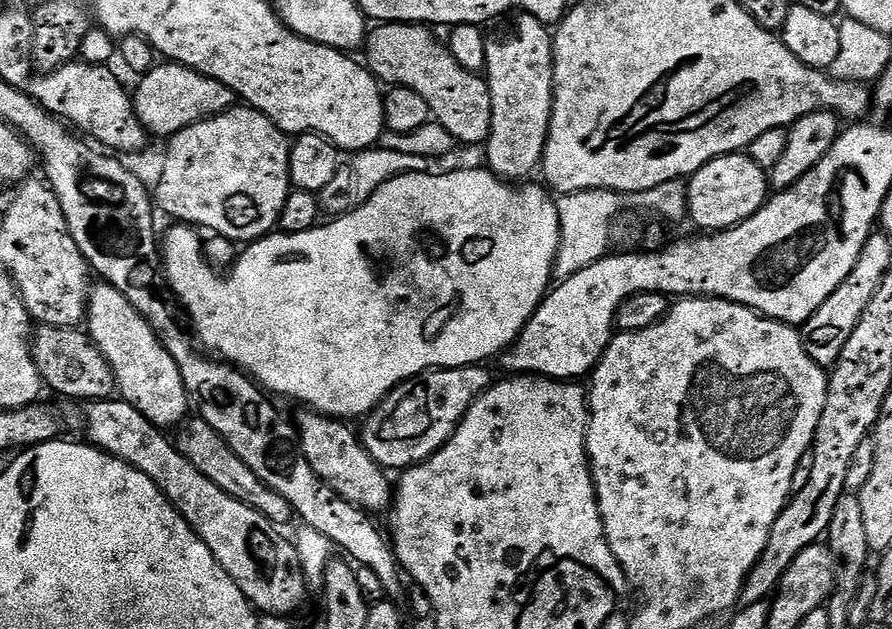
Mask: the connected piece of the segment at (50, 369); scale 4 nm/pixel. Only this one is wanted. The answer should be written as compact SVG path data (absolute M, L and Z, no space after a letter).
M39 325L32 333L32 357L41 381L68 400L95 402L109 399L116 392L116 379L106 358L87 331L79 327Z

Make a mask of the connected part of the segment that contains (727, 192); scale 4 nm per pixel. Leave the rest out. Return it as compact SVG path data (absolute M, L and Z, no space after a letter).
M731 152L725 156L715 156L706 162L687 181L687 219L697 224L697 229L709 233L722 232L733 228L756 213L770 199L770 176L758 162L754 162L744 152Z

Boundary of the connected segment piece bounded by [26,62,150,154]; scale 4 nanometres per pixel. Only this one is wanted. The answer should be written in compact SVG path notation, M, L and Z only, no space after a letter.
M83 62L63 64L53 72L36 74L36 77L26 85L26 91L47 112L60 117L73 129L81 128L76 130L83 133L85 137L93 136L88 138L95 141L97 145L105 144L100 146L116 154L136 152L147 140L150 140L150 136L136 117L134 100L129 89L127 92L120 85L119 78L111 72L112 70L108 66Z

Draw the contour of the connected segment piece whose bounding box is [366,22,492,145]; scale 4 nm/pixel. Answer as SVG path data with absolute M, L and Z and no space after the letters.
M377 23L366 37L366 53L368 52L366 67L377 81L385 85L418 90L418 94L426 98L426 106L430 106L435 122L445 128L456 142L461 145L462 143L483 145L490 134L492 117L487 79L483 75L467 72L465 68L458 66L458 62L454 62L454 58L448 53L447 47L441 41L439 44L432 32L435 31L423 24Z

